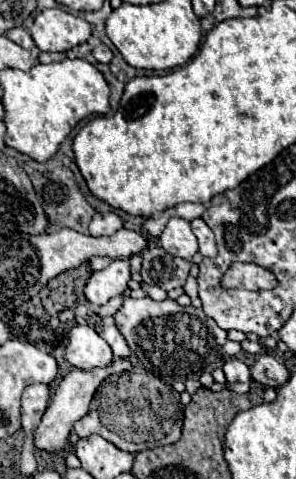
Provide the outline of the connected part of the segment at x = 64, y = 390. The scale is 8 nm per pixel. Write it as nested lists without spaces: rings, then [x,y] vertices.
[[[114,357],[112,363],[108,367],[102,367],[102,369],[90,369],[90,371],[82,371],[82,369],[72,369],[60,383],[60,387],[56,389],[54,397],[50,399],[50,405],[34,433],[34,445],[44,449],[44,451],[60,451],[66,441],[68,441],[68,435],[72,431],[72,425],[84,417],[88,413],[88,405],[96,393],[96,389],[100,387],[100,383],[114,375],[114,373],[122,373],[122,371],[130,371],[132,369],[132,363],[128,359],[120,359],[120,357]]]

